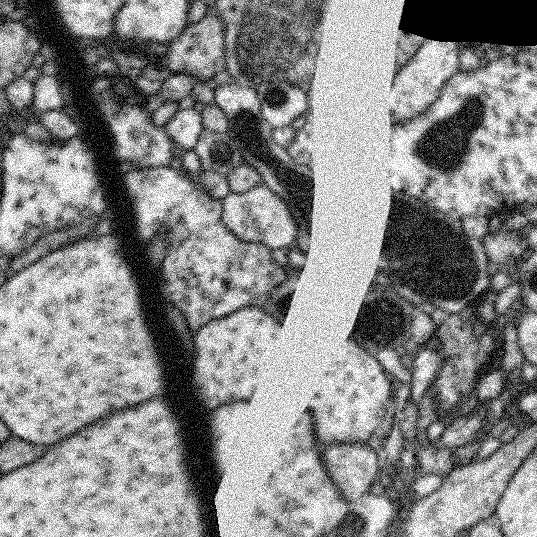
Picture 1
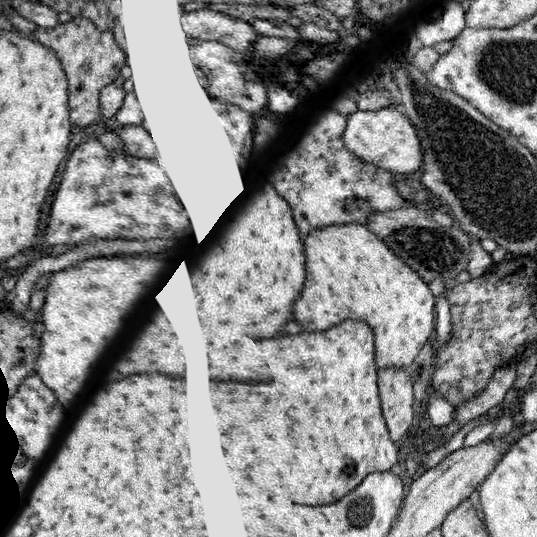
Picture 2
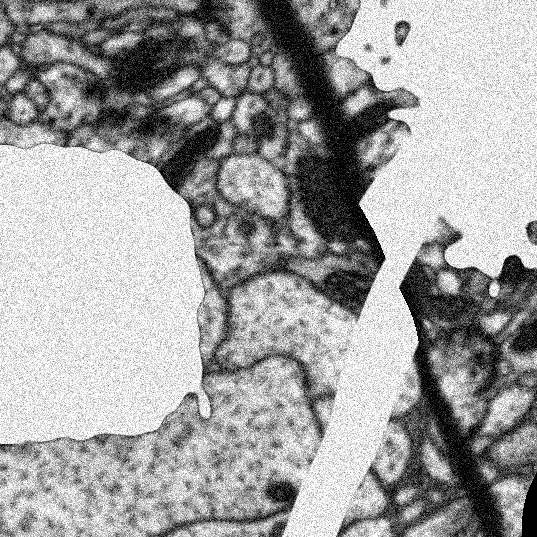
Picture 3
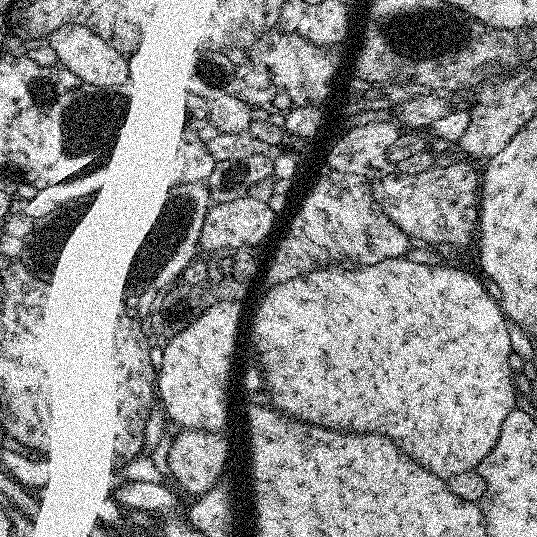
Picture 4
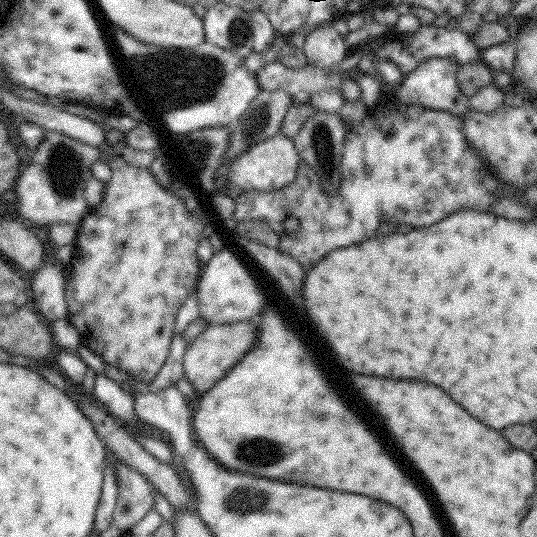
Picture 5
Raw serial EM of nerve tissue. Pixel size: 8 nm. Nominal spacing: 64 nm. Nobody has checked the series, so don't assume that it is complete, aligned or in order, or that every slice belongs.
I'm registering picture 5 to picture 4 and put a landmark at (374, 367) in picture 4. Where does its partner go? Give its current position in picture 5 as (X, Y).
(404, 326)

